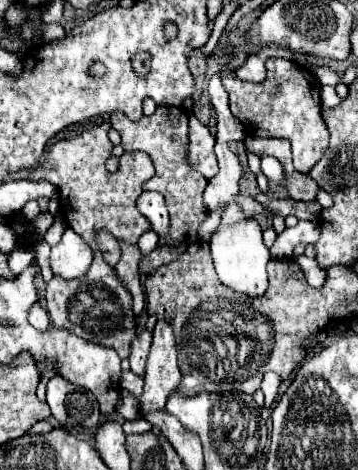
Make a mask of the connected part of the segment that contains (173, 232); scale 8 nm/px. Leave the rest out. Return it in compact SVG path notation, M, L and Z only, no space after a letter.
M159 105L157 113L151 117L143 117L139 121L127 119L123 113L111 113L111 125L121 135L121 145L125 151L145 151L153 165L153 179L143 183L143 189L159 191L169 207L171 229L167 237L159 237L159 247L141 261L141 267L159 267L173 261L181 253L181 243L191 243L197 239L197 227L205 219L207 209L203 205L203 191L207 187L207 179L189 165L189 137L187 137L187 113L181 107Z

